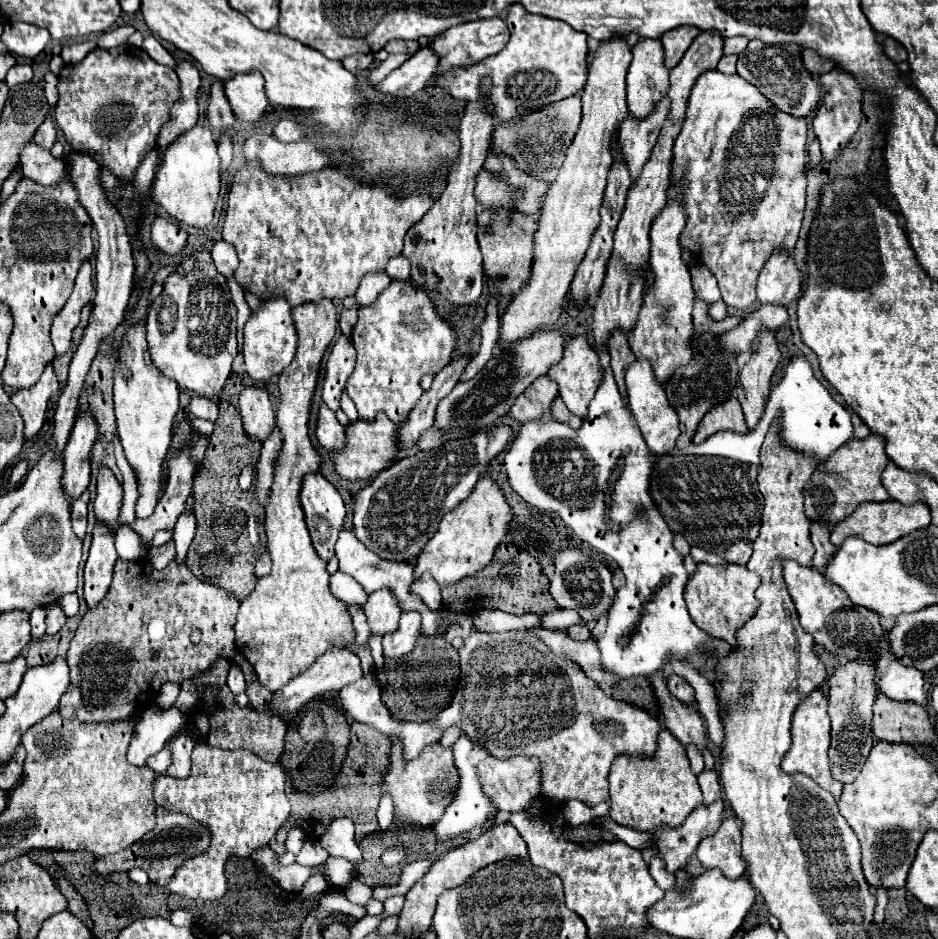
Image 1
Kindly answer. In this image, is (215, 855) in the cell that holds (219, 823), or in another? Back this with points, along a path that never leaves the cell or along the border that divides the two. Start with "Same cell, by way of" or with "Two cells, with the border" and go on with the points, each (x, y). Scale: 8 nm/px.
Same cell, by way of (214, 854)

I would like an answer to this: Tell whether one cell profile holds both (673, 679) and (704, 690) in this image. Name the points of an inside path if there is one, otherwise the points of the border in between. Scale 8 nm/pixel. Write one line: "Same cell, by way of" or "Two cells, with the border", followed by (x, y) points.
Two cells, with the border (670, 672), (679, 674), (694, 688), (696, 705)

